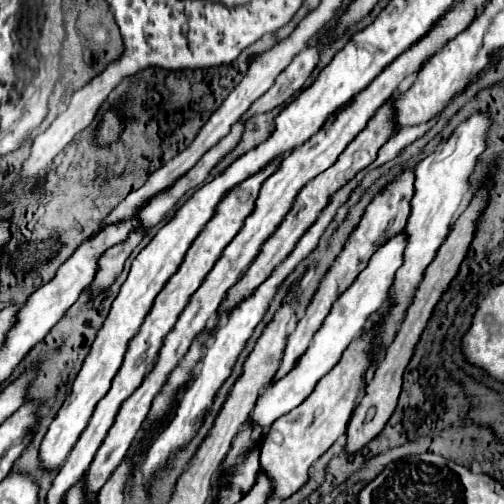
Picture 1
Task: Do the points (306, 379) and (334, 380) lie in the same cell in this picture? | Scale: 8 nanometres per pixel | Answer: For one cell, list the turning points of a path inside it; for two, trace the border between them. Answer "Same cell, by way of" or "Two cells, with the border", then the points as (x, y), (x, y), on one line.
Two cells, with the border (273, 423), (278, 418), (284, 416), (284, 414), (289, 414), (296, 406), (302, 404), (310, 396), (320, 378), (323, 378), (336, 366), (348, 346)

